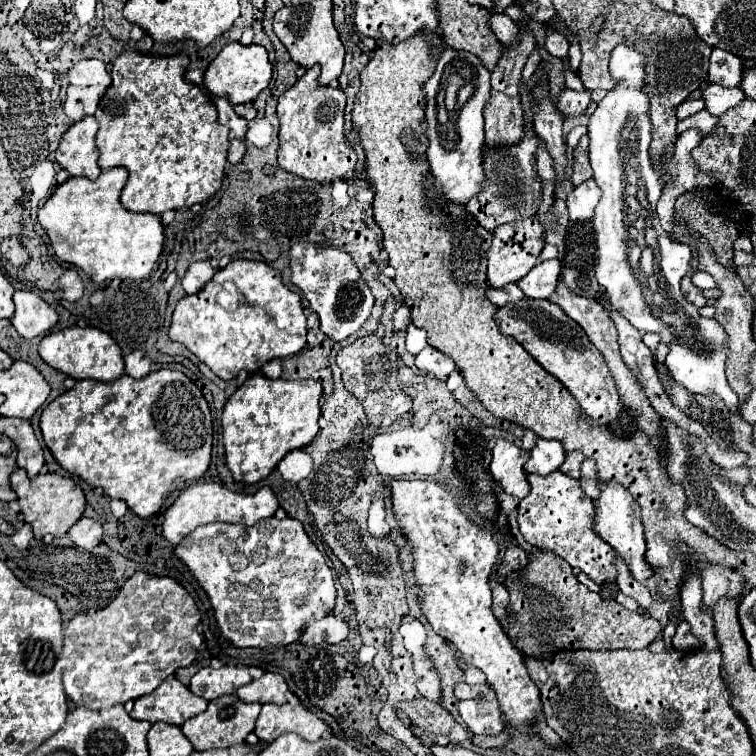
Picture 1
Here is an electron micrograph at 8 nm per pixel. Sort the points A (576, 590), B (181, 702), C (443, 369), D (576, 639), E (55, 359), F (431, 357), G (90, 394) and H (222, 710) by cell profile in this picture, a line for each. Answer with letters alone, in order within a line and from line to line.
A D
B
C F
E
G
H

